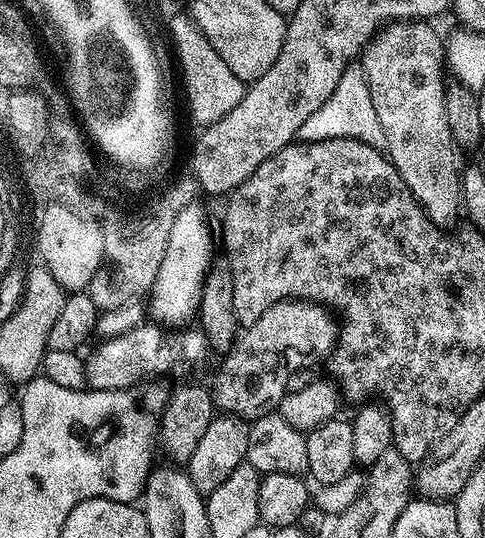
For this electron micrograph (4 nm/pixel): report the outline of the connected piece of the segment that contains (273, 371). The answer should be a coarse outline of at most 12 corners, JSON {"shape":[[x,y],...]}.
{"shape":[[284,299],[243,328],[214,386],[221,412],[271,415],[290,373],[327,360],[341,324]]}

